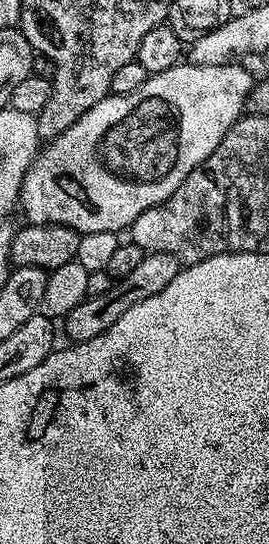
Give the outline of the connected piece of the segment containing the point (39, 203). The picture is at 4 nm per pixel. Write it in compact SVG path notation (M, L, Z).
M180 63L169 67L169 71L150 74L147 81L141 83L141 87L137 91L111 93L108 96L102 97L92 109L85 111L85 115L81 115L65 132L50 138L40 148L35 162L29 167L29 171L19 188L18 204L21 206L21 209L23 205L23 213L27 216L24 218L32 225L64 225L70 229L76 229L80 235L92 233L93 231L113 231L114 233L119 233L131 226L133 219L137 219L137 215L141 215L141 211L145 211L149 207L153 207L157 203L169 199L169 195L173 195L173 191L177 191L177 187L183 182L185 175L189 175L189 171L196 169L215 150L217 143L221 143L221 139L233 128L235 122L244 116L247 94L251 92L253 76L251 77L249 70L242 69L241 66L235 64L193 65L190 63Z

